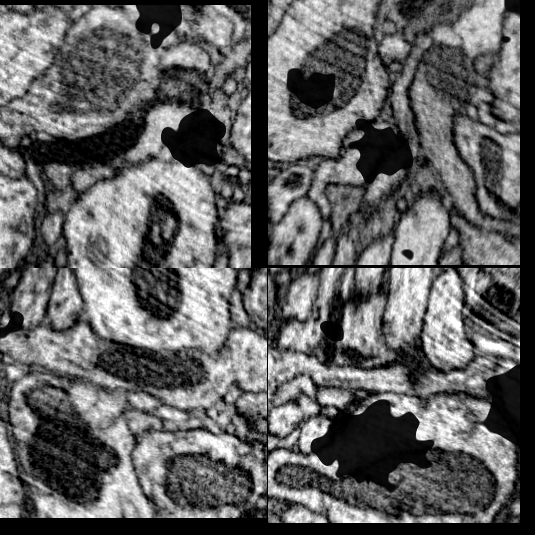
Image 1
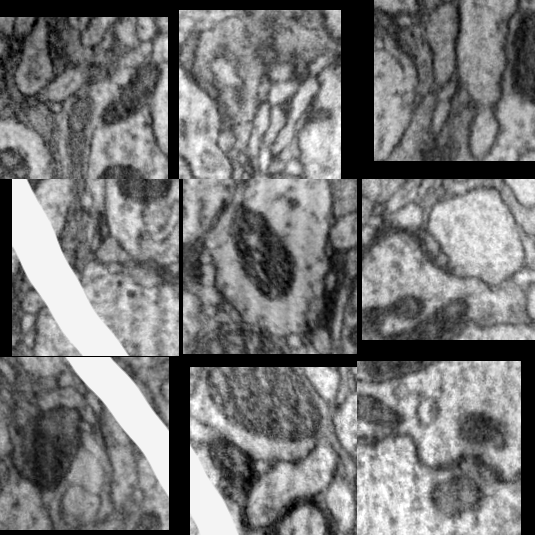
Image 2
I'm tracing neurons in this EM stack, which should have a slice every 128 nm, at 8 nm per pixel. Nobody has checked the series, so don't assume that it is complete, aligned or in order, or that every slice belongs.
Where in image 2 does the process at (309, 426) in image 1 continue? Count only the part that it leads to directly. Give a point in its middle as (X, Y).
(272, 493)

